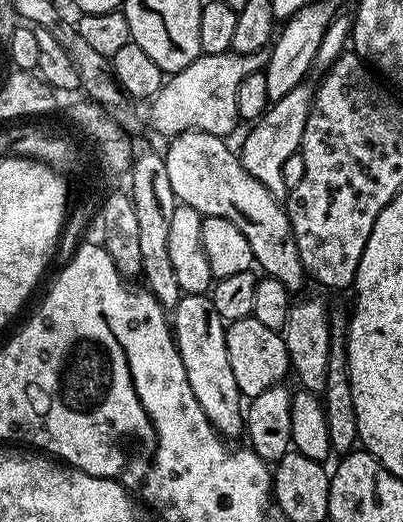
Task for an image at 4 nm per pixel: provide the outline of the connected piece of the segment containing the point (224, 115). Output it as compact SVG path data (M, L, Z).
M265 52L201 54L190 67L171 74L163 88L151 98L150 123L153 129L165 137L201 130L215 137L227 138L240 123L237 115L237 89L242 79L261 72L266 64Z

